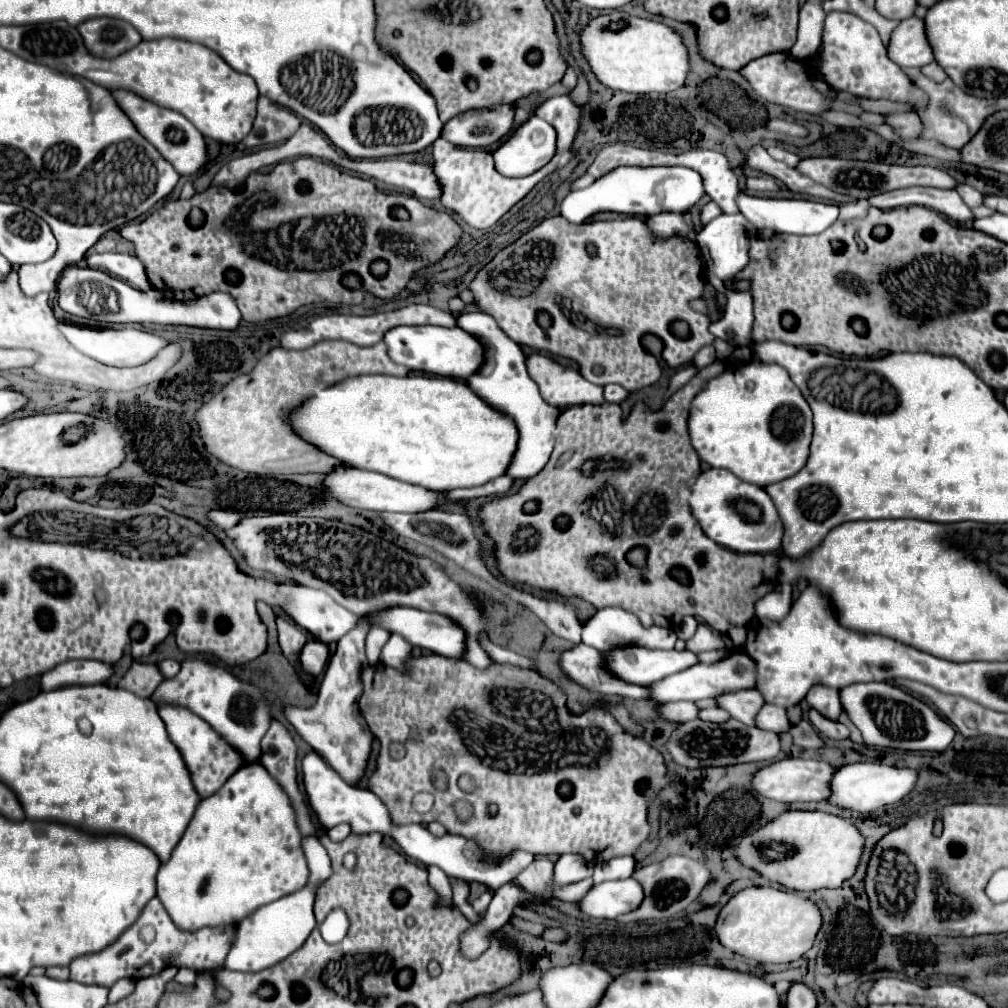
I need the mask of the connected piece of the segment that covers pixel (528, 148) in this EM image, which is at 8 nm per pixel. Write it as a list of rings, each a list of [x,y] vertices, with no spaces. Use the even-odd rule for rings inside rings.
[[[531,116],[493,152],[495,168],[503,176],[529,176],[551,160],[555,154],[555,140],[555,128],[539,116]]]

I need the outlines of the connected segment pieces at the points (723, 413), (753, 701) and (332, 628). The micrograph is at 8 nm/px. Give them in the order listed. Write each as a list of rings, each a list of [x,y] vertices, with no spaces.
[[[725,360],[725,364],[727,370],[721,376],[709,380],[691,406],[689,436],[701,462],[713,468],[725,468],[733,472],[739,480],[757,484],[761,488],[791,478],[805,466],[809,458],[813,416],[807,400],[795,388],[787,370],[777,364],[763,364],[763,362],[733,364],[729,360]]]
[[[739,690],[739,692],[719,696],[717,702],[721,708],[725,708],[731,714],[731,718],[737,718],[743,724],[755,726],[755,716],[765,704],[765,698],[757,690]]]
[[[281,584],[279,586],[279,594],[283,600],[283,610],[305,630],[309,630],[317,640],[331,644],[337,642],[343,634],[349,632],[349,628],[353,628],[359,620],[359,616],[351,614],[349,610],[345,610],[343,606],[339,606],[327,592],[317,590],[317,588],[307,588],[307,586],[287,586]]]

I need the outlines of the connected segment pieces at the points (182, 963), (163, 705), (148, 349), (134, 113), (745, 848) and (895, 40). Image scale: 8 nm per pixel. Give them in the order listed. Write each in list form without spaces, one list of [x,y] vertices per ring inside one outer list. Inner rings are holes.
[[[153,898],[145,906],[139,920],[133,926],[129,926],[117,942],[113,942],[111,946],[107,946],[101,952],[75,958],[69,966],[71,980],[81,982],[81,984],[101,984],[105,988],[111,988],[121,978],[139,980],[139,978],[155,976],[157,972],[165,970],[165,966],[191,968],[191,970],[197,970],[197,972],[215,972],[215,970],[223,968],[225,956],[229,954],[229,948],[233,946],[233,940],[235,940],[235,930],[237,930],[237,926],[201,928],[197,932],[179,930],[173,924],[173,920],[169,918],[161,900]],[[143,926],[151,926],[155,930],[155,938],[151,942],[145,942],[141,938],[141,928]]]
[[[159,702],[157,710],[167,726],[171,742],[183,754],[183,760],[191,772],[197,792],[201,794],[201,798],[209,798],[213,792],[217,792],[227,782],[227,778],[231,774],[235,774],[241,768],[243,756],[229,742],[225,742],[225,738],[221,734],[217,734],[203,718],[199,718],[185,706],[173,706],[167,702]]]
[[[59,324],[59,330],[63,332],[63,336],[85,356],[91,356],[93,360],[99,360],[107,366],[141,366],[145,362],[149,362],[151,358],[155,358],[155,354],[165,348],[169,344],[167,338],[153,334],[153,332],[145,332],[141,328],[121,328],[121,330],[95,330],[95,328],[83,328],[83,326],[75,326],[75,324]]]
[[[115,90],[113,96],[115,96],[119,108],[133,120],[133,124],[137,126],[141,136],[145,136],[161,152],[161,156],[173,164],[173,168],[181,176],[193,176],[209,162],[209,152],[207,152],[207,144],[203,140],[203,134],[183,114],[161,108],[133,92]]]
[[[791,810],[755,830],[755,834],[743,836],[737,858],[765,878],[777,880],[787,890],[811,892],[819,888],[839,888],[849,880],[859,866],[863,848],[865,838],[849,820],[827,812]]]
[[[917,16],[903,20],[891,34],[891,44],[887,50],[889,58],[901,68],[925,66],[935,60],[925,34],[925,22]]]

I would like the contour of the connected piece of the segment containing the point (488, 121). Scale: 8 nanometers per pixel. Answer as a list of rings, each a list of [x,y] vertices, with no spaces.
[[[497,104],[477,110],[467,110],[463,114],[453,116],[443,126],[443,138],[455,146],[491,146],[505,138],[513,126],[511,104]]]

